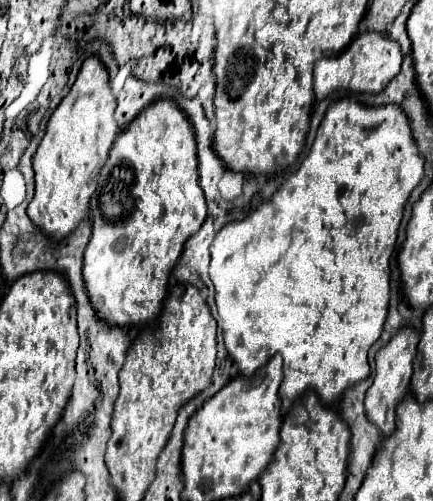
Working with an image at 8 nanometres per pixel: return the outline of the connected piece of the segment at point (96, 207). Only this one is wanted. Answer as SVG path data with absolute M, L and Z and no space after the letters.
M160 98L154 100L148 108L144 108L130 124L126 130L122 130L118 134L118 138L114 140L112 148L110 148L110 156L100 172L100 180L98 180L98 188L90 198L90 214L92 214L92 236L88 242L88 248L84 252L84 284L86 284L86 292L88 298L92 302L92 308L96 310L98 318L112 324L112 326L128 326L128 324L140 324L140 322L156 322L160 310L162 310L162 302L166 298L166 284L168 284L168 276L172 272L172 268L176 266L182 248L184 248L184 240L188 240L190 234L194 234L202 222L206 220L206 202L204 202L204 192L198 186L198 160L196 160L196 140L194 140L194 128L190 128L190 120L186 118L186 114L174 104L174 100L170 98Z

